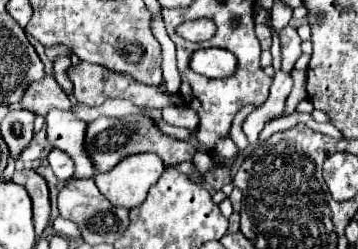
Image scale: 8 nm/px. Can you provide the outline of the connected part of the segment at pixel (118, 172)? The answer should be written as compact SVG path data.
M136 154L124 158L116 168L106 174L96 174L98 190L116 206L136 208L140 206L148 190L158 182L164 172L164 162L156 154Z

